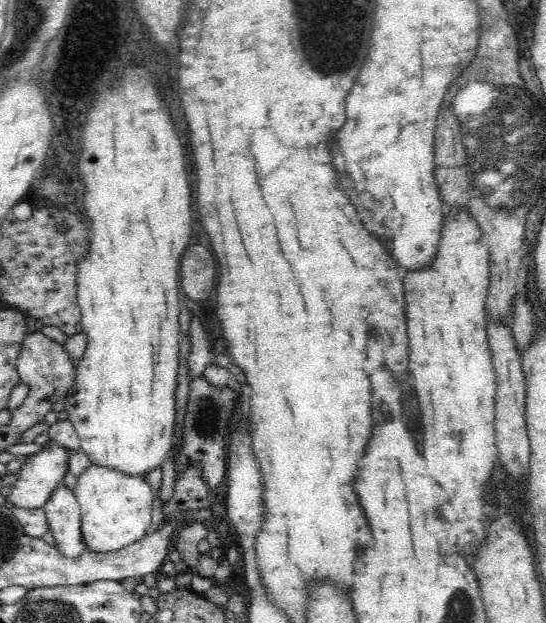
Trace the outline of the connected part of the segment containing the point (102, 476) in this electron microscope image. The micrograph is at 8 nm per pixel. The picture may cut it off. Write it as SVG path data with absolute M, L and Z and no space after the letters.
M90 465L77 479L74 494L81 509L81 540L94 553L112 553L143 539L153 529L157 519L157 499L146 482L146 475L122 473L106 465Z

